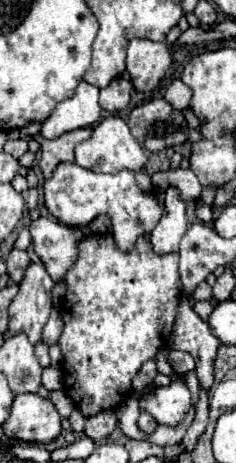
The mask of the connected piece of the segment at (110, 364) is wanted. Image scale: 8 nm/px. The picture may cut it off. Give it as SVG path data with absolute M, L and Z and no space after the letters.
M95 234L77 242L77 260L63 278L67 292L59 312L65 328L59 348L65 358L65 392L85 416L119 406L131 388L131 378L167 344L181 296L177 264L177 252L157 254L143 236L129 252L117 248L113 234Z

